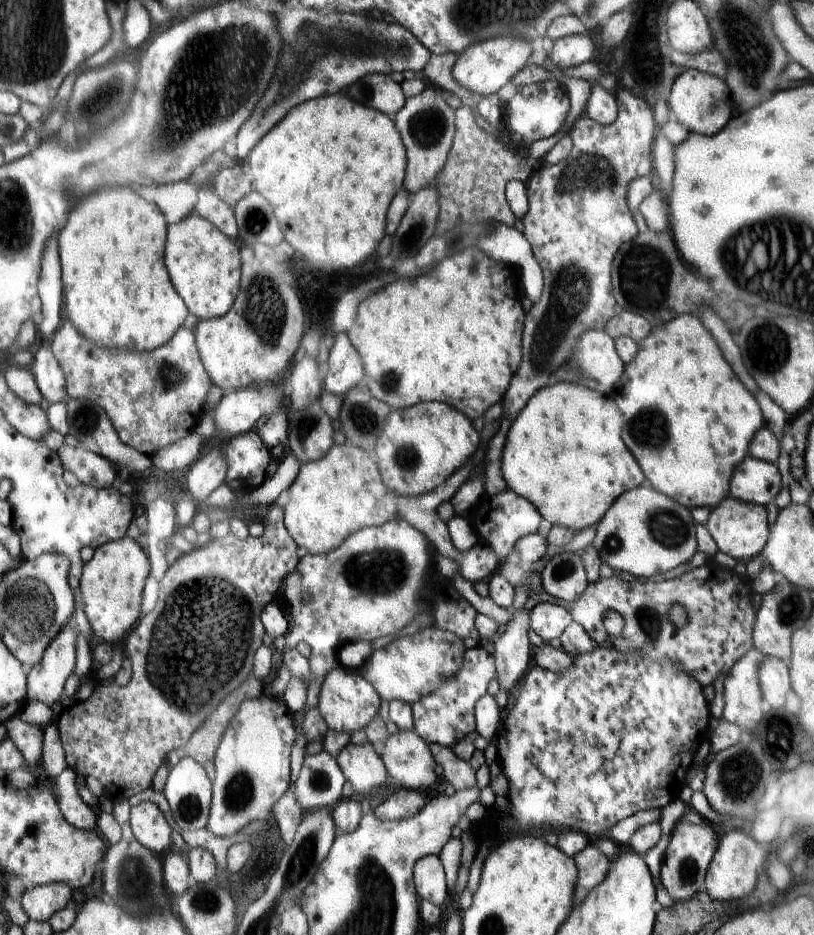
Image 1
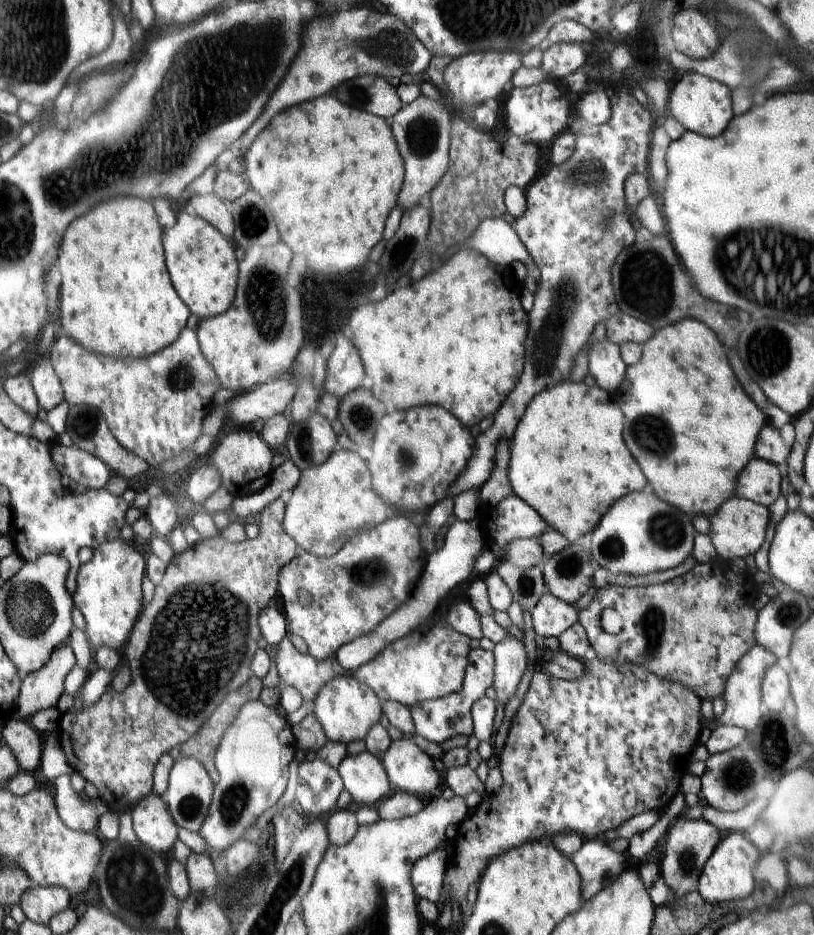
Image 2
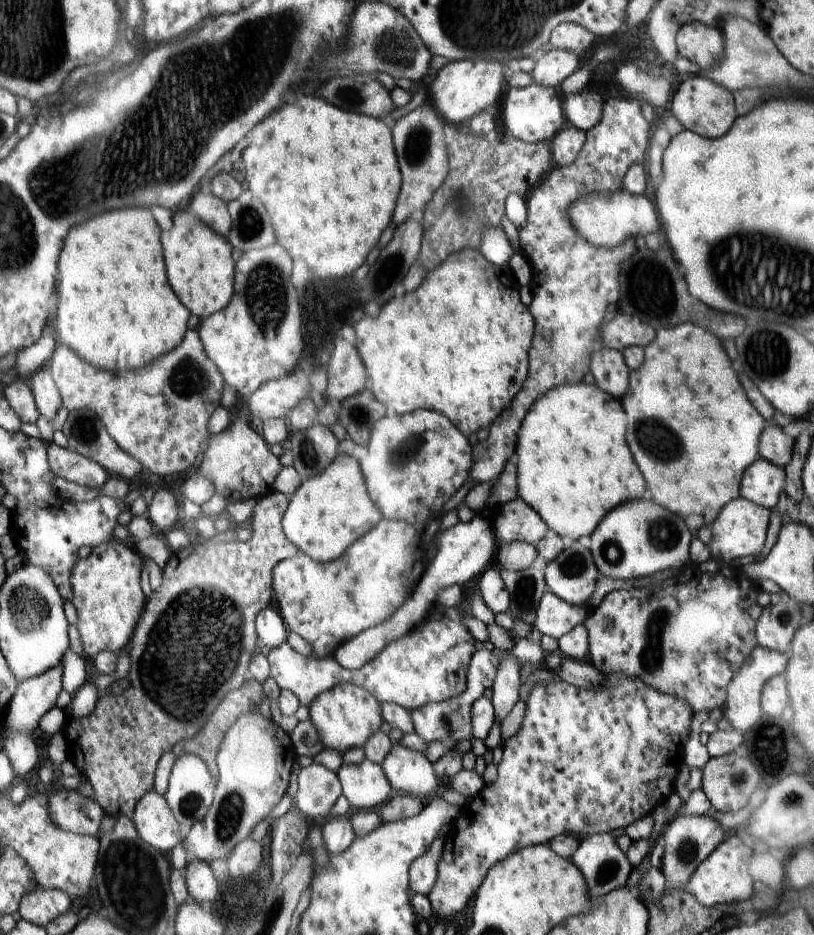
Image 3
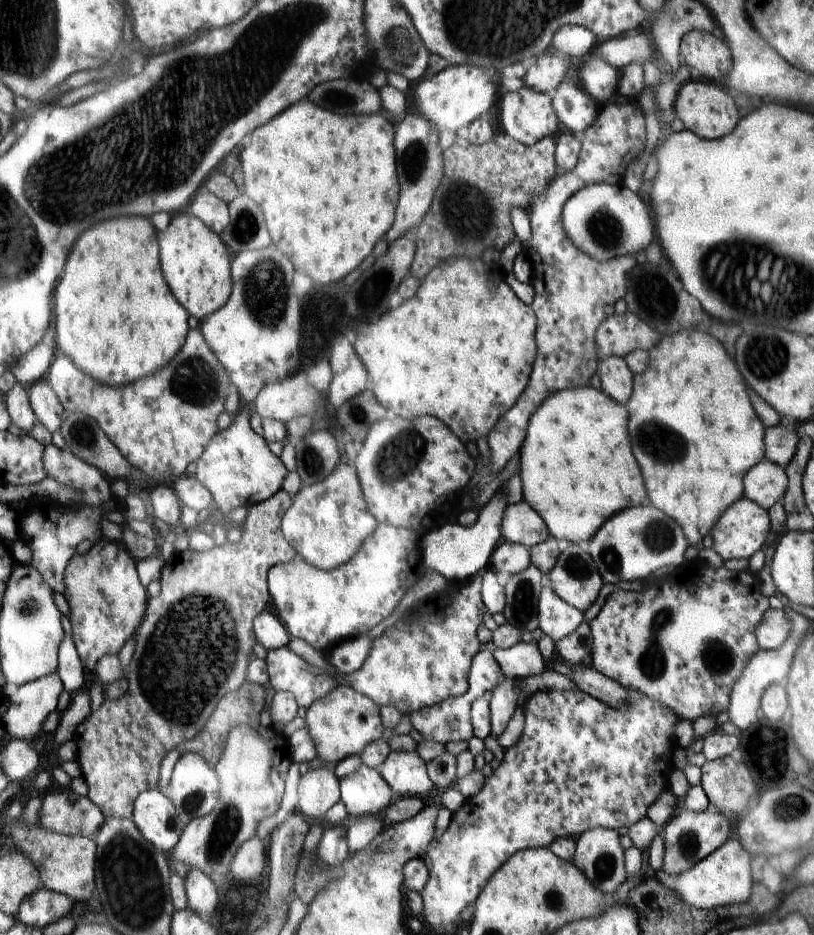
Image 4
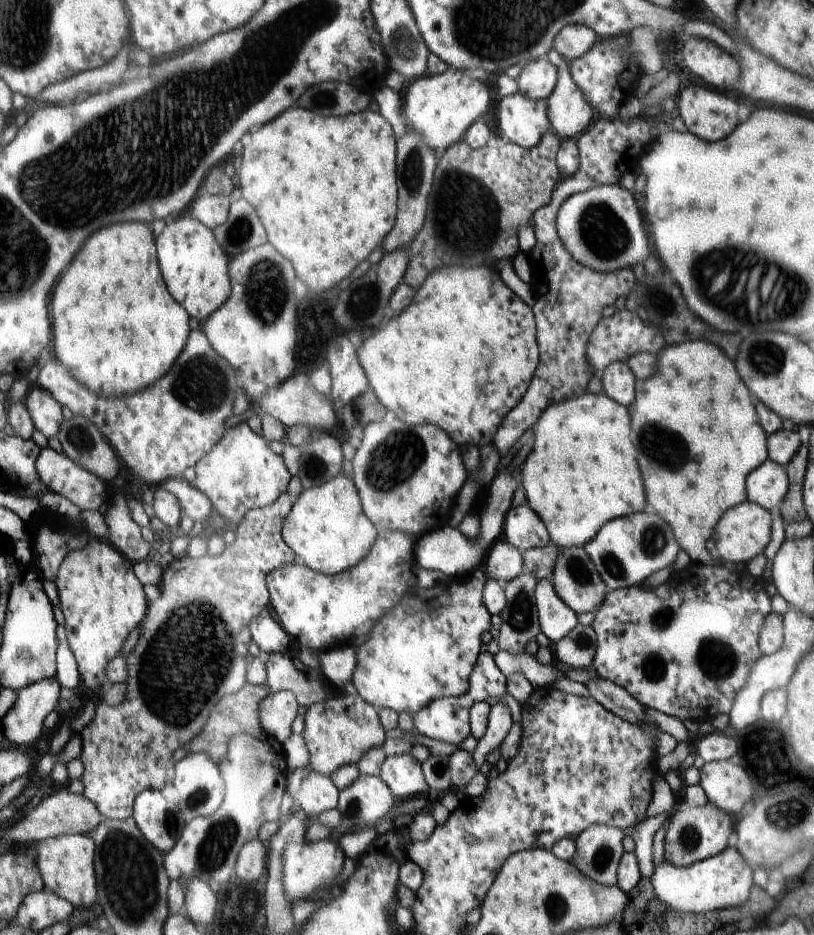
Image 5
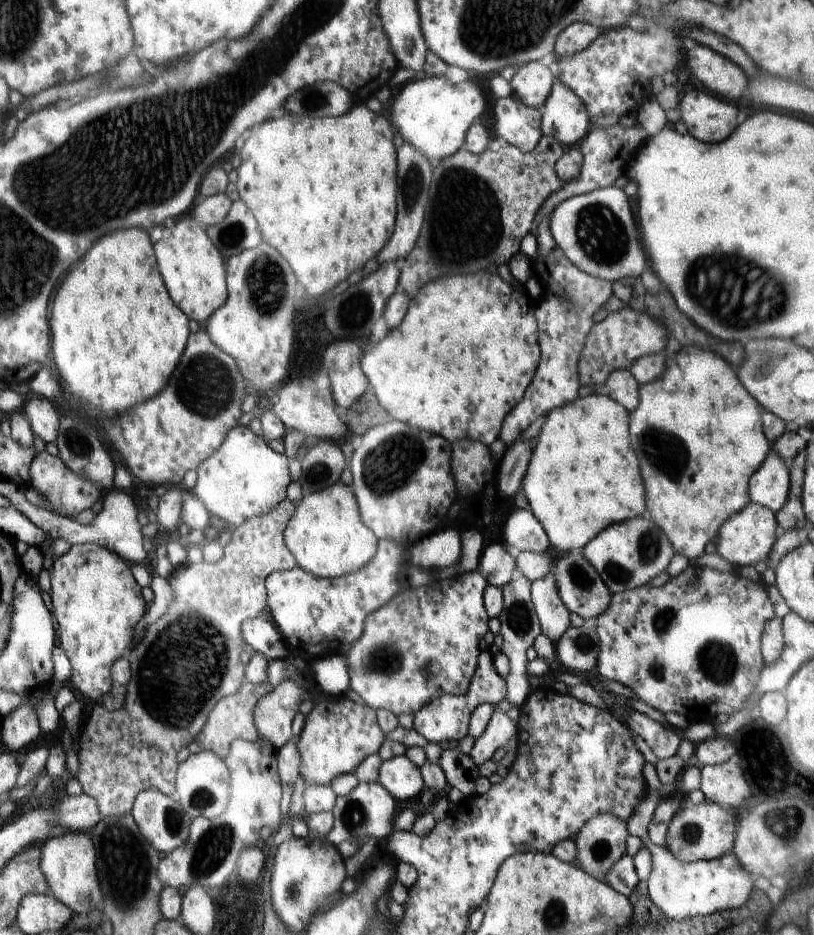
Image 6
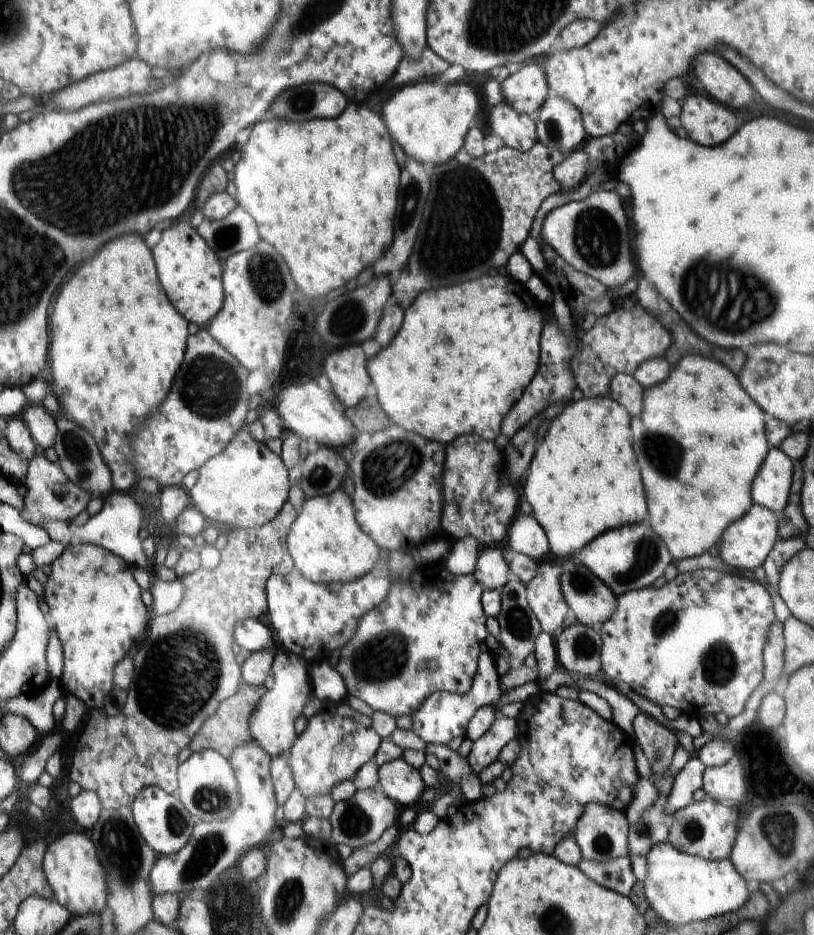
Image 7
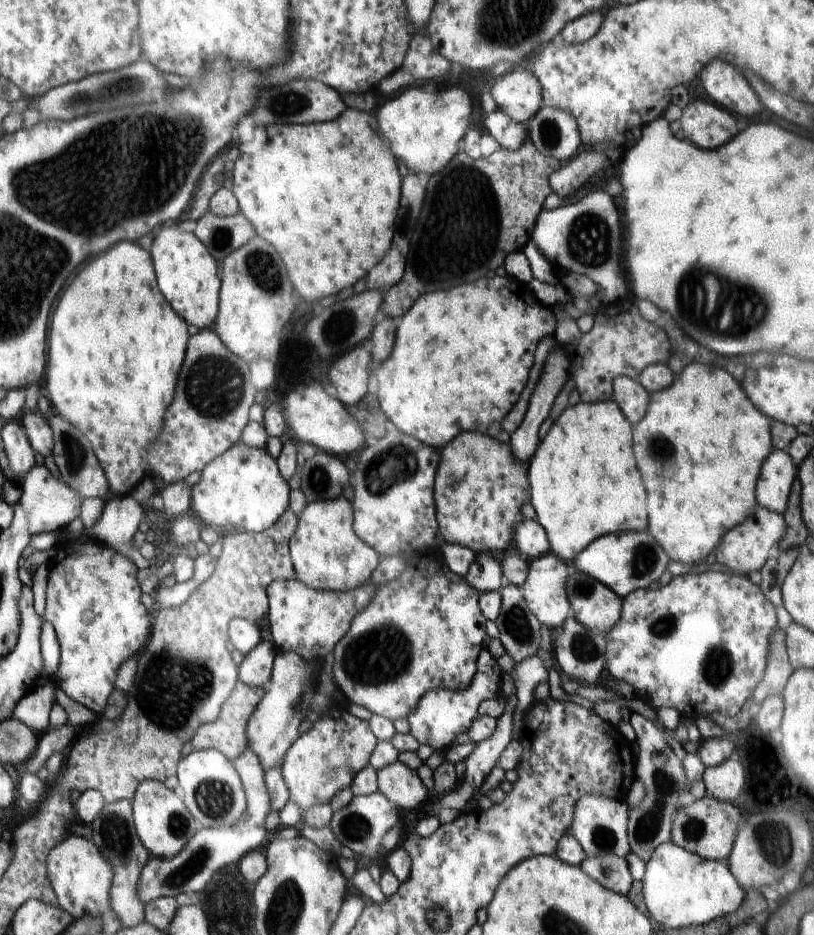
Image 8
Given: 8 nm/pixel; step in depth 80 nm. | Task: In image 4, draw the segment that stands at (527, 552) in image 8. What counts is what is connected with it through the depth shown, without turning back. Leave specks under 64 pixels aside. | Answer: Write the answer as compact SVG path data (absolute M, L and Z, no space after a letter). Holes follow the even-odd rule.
M522 499L516 504L506 504L500 532L503 540L532 549L548 539L546 526L543 518Z

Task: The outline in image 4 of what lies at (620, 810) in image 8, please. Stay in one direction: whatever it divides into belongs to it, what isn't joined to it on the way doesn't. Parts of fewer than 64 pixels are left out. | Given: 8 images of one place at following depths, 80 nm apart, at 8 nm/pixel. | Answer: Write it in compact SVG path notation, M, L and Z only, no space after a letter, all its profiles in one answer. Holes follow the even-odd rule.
M592 828L576 839L572 863L604 894L614 894L627 881L626 851L620 846L619 837L616 830Z

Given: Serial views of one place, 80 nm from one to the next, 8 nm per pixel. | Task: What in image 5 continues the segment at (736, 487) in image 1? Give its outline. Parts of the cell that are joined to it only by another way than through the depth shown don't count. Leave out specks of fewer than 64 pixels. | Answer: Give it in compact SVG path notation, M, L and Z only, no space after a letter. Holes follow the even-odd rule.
M771 458L768 464L762 463L752 476L748 477L747 500L772 510L778 502L786 499L791 488L784 468Z

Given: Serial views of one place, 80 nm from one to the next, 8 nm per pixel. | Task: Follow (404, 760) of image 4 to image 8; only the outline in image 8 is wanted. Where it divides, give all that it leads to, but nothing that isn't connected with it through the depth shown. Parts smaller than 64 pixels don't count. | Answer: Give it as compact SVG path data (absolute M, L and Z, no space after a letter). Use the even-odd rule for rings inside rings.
M400 761L381 768L377 772L379 791L396 807L414 810L426 800L425 784L416 769L410 769Z

